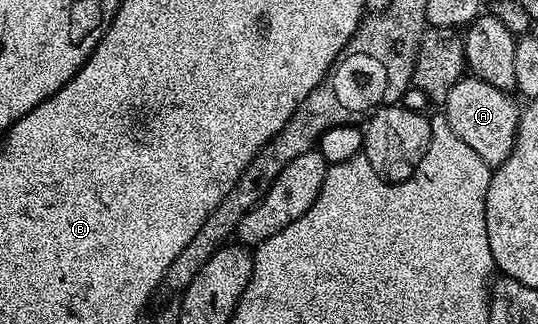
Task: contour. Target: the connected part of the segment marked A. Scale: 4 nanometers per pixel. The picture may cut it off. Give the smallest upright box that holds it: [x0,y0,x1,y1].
[443,74,522,169]

